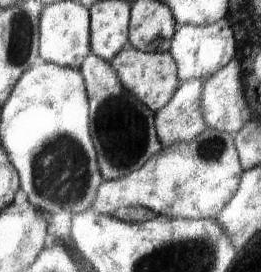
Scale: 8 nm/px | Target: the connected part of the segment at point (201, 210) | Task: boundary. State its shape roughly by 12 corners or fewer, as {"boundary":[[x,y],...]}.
{"boundary":[[205,128],[105,180],[99,214],[141,206],[216,219],[244,169],[235,138]]}

